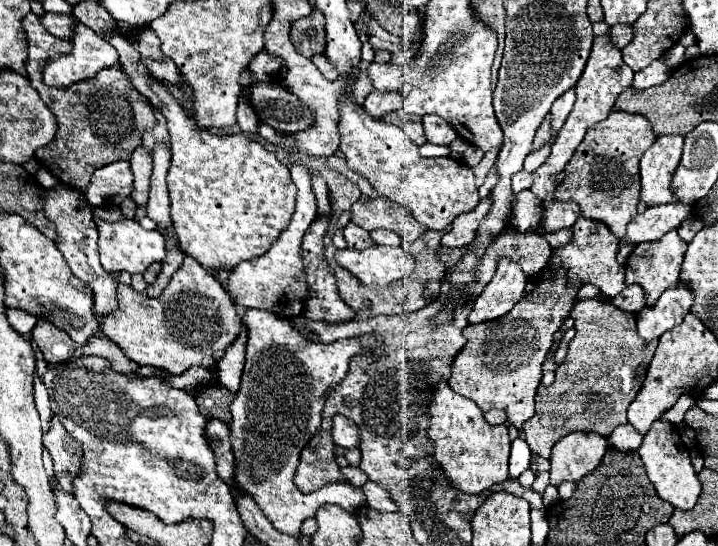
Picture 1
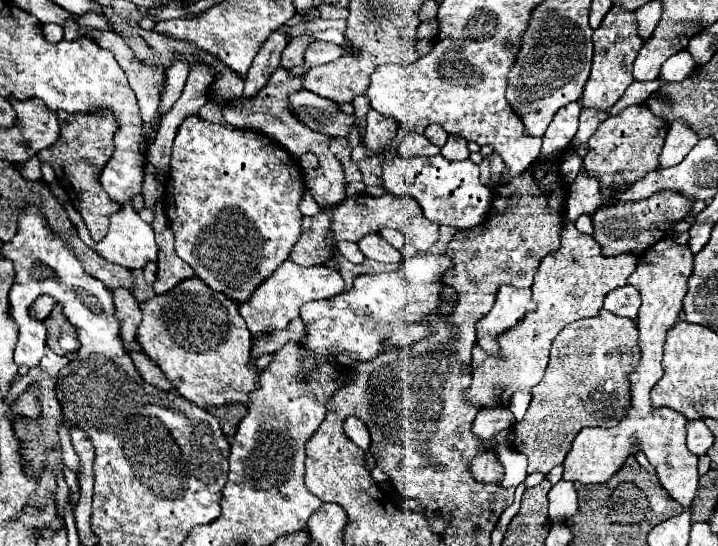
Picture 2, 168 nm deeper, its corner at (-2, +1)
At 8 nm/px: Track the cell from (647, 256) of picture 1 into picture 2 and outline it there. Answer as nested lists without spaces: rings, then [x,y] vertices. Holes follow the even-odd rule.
[[[667,236],[665,240],[659,240],[653,250],[645,252],[639,256],[639,264],[637,270],[627,278],[627,284],[635,286],[641,294],[641,308],[639,308],[639,318],[637,318],[637,328],[639,328],[639,348],[641,348],[641,358],[639,364],[635,366],[633,372],[629,372],[629,390],[631,390],[631,404],[625,412],[625,416],[621,418],[621,422],[613,428],[583,428],[573,442],[571,452],[567,454],[563,468],[563,480],[571,480],[571,482],[581,482],[581,484],[605,484],[615,472],[619,472],[625,464],[625,460],[637,452],[643,452],[647,456],[647,460],[651,462],[651,466],[657,470],[659,482],[661,486],[671,494],[671,498],[675,498],[681,506],[691,506],[691,502],[695,500],[697,488],[699,488],[699,474],[697,474],[697,456],[693,452],[689,452],[689,448],[685,446],[685,436],[687,436],[687,418],[681,412],[669,410],[669,408],[653,408],[651,406],[651,390],[653,386],[663,378],[663,346],[665,346],[665,336],[667,332],[679,322],[679,314],[683,312],[683,298],[687,294],[687,280],[693,272],[693,252],[687,246],[677,244],[671,236]]]

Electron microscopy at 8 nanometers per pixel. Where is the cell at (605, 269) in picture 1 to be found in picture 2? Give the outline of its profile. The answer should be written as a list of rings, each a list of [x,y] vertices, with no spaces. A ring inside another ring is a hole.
[[[661,190],[655,192],[651,198],[639,200],[639,202],[623,202],[623,204],[611,204],[595,212],[593,226],[595,234],[593,238],[601,244],[601,250],[605,256],[619,256],[619,254],[643,254],[645,250],[653,248],[661,238],[667,236],[667,232],[661,230],[663,224],[677,224],[685,220],[685,216],[691,212],[693,202],[685,198],[679,192],[673,190]]]

